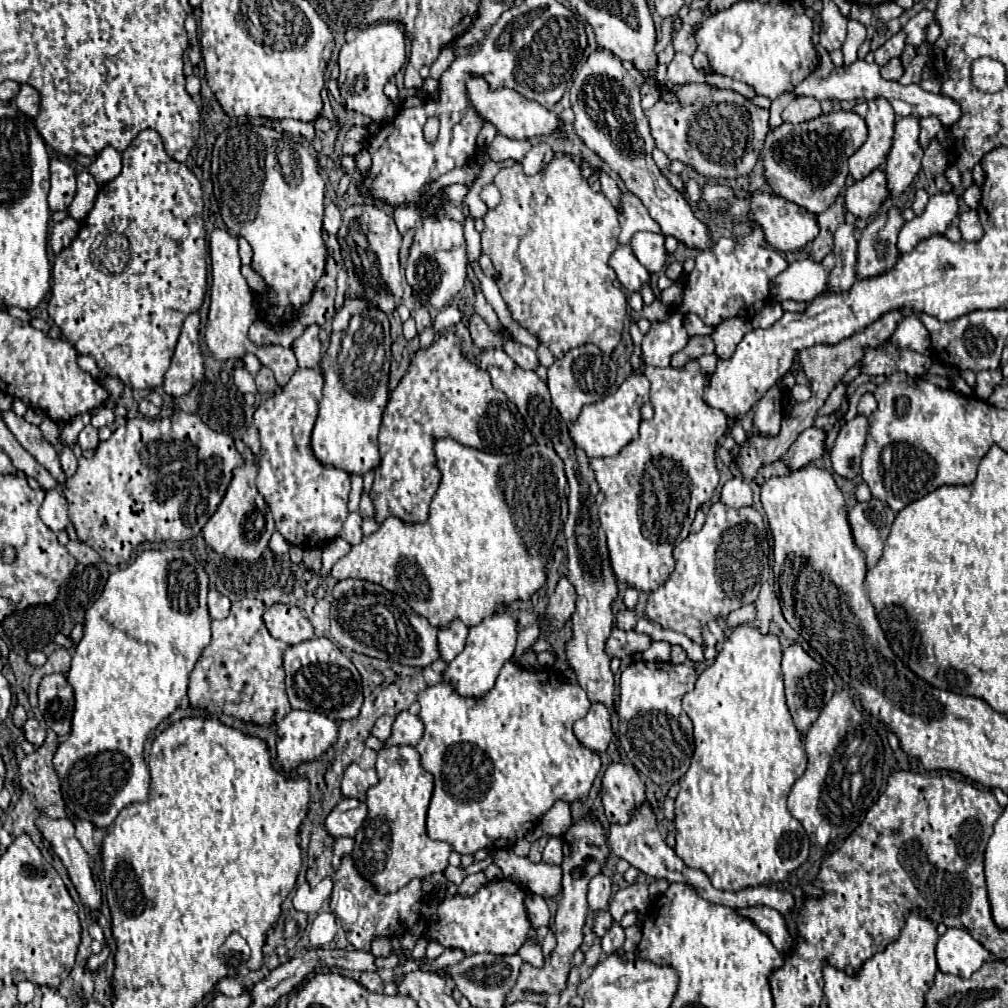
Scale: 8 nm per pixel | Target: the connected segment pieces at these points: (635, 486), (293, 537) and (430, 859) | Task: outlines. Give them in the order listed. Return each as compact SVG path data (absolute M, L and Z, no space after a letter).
M691 360L682 369L675 369L671 365L647 367L645 375L651 385L650 403L655 415L649 421L641 421L639 441L631 443L615 457L595 457L591 467L595 469L599 489L605 495L605 501L599 509L599 519L607 535L607 551L613 575L619 583L651 593L673 573L673 547L689 535L697 510L712 498L719 484L715 447L727 429L727 417L723 417L719 411L709 411L709 405L703 405L703 375L697 360Z
M297 369L291 381L253 415L253 425L261 437L257 491L267 501L275 519L275 529L295 547L315 549L325 547L339 535L343 521L349 515L347 497L351 489L349 473L325 467L311 453L311 429L317 419L323 377L317 369Z
M415 747L381 749L377 757L379 783L367 789L367 817L363 821L363 843L353 847L351 859L375 891L387 895L405 887L411 879L429 877L445 871L451 847L443 841L433 841L425 833L427 805L433 793L433 777L425 773Z

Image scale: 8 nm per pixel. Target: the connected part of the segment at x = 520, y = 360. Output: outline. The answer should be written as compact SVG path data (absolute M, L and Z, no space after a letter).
M513 339L505 341L505 347L503 347L503 349L511 355L511 359L513 359L521 369L535 371L535 369L539 367L539 359L537 359L537 355L535 355L533 349L529 349L529 347L513 341Z

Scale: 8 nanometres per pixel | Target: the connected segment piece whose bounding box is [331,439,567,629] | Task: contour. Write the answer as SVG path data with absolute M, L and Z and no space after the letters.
M441 439L435 445L435 453L443 479L431 501L429 519L419 525L401 525L395 517L389 517L377 533L363 537L359 545L353 545L351 551L333 565L331 575L337 581L353 577L383 585L387 591L403 597L405 603L425 617L433 627L443 629L455 619L461 619L467 627L473 627L485 617L491 617L497 607L509 605L513 601L527 601L545 585L545 563L561 527L561 487L567 485L563 461L559 461L551 447L541 447L537 443L527 449L527 455L491 455L451 439Z

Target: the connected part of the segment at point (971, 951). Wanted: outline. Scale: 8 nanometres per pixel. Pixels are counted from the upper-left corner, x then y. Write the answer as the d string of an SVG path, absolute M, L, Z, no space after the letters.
M947 929L937 943L937 965L943 973L969 979L991 953L965 929Z

